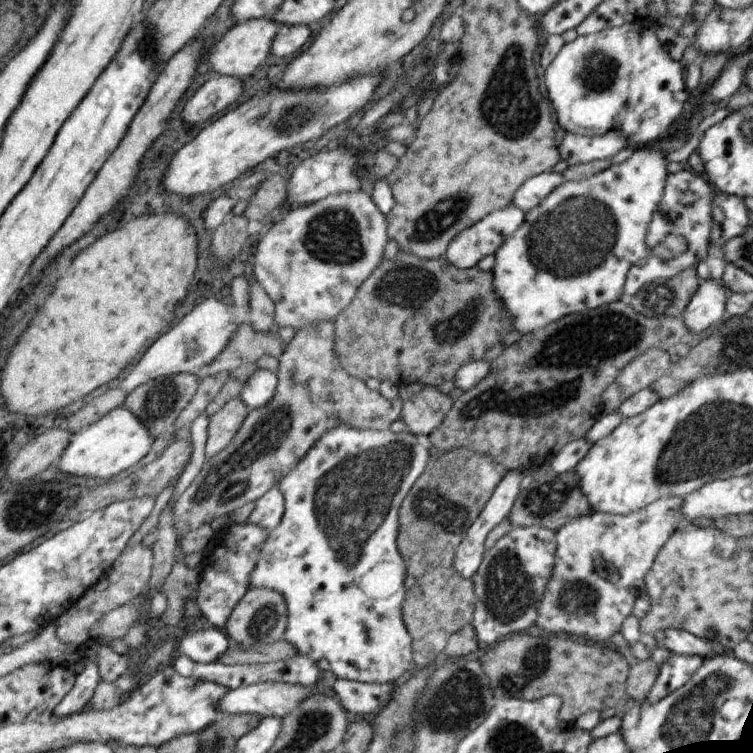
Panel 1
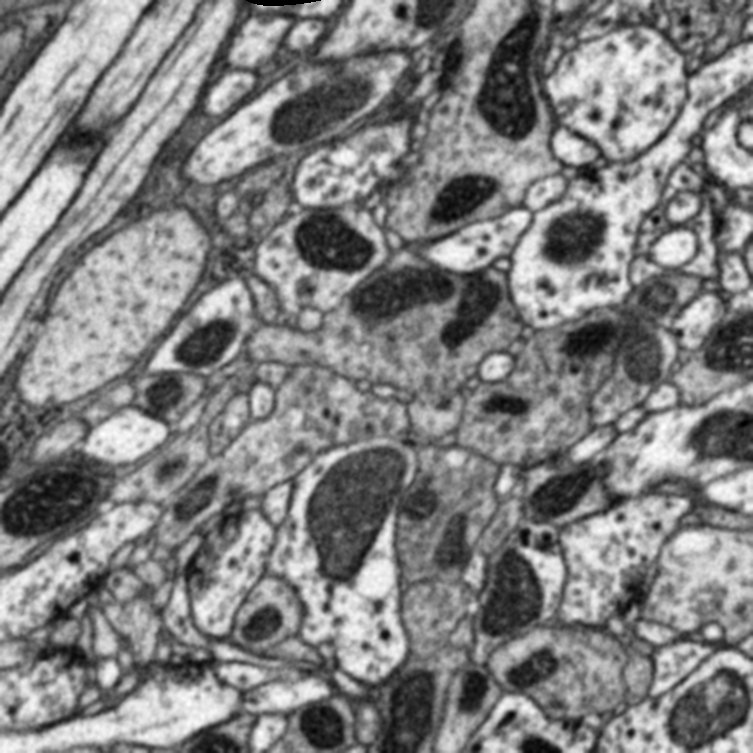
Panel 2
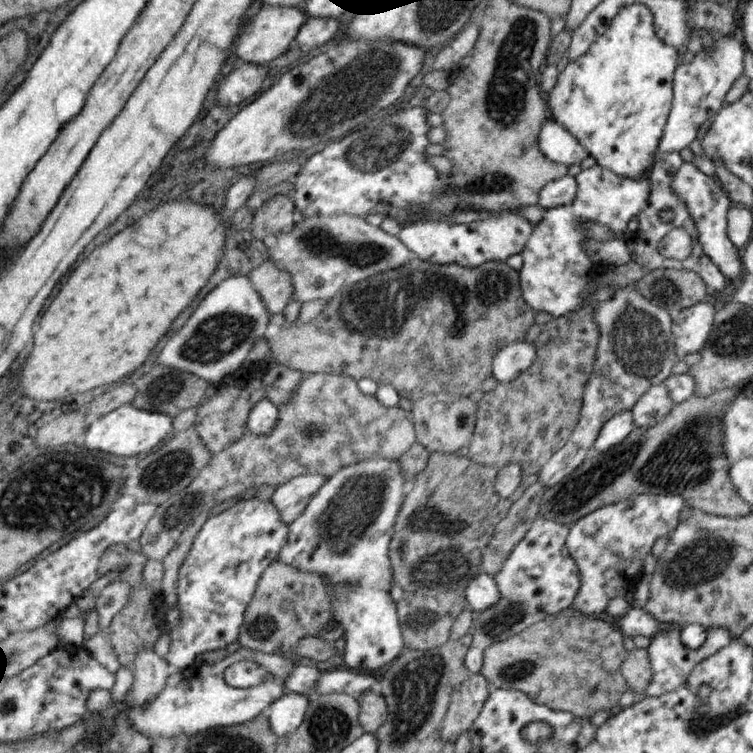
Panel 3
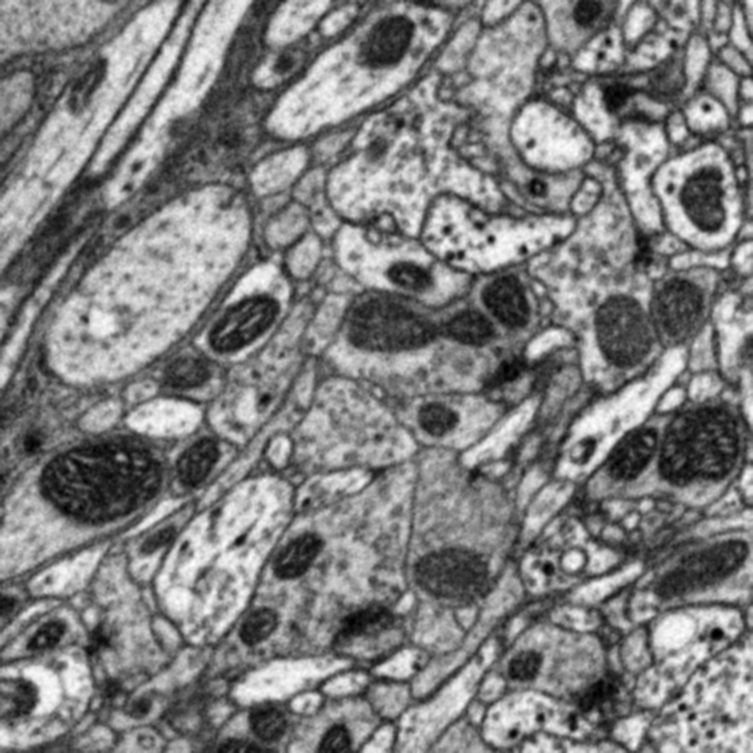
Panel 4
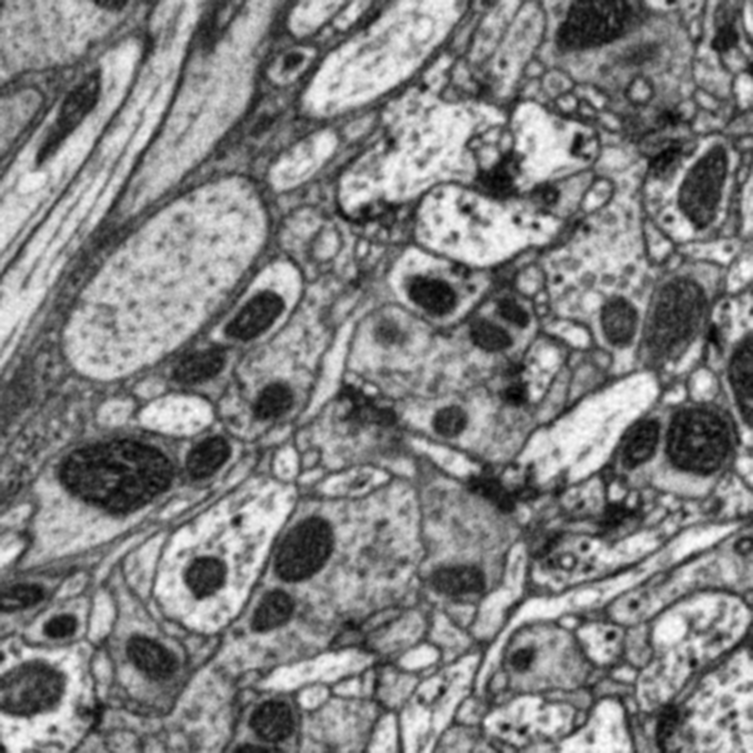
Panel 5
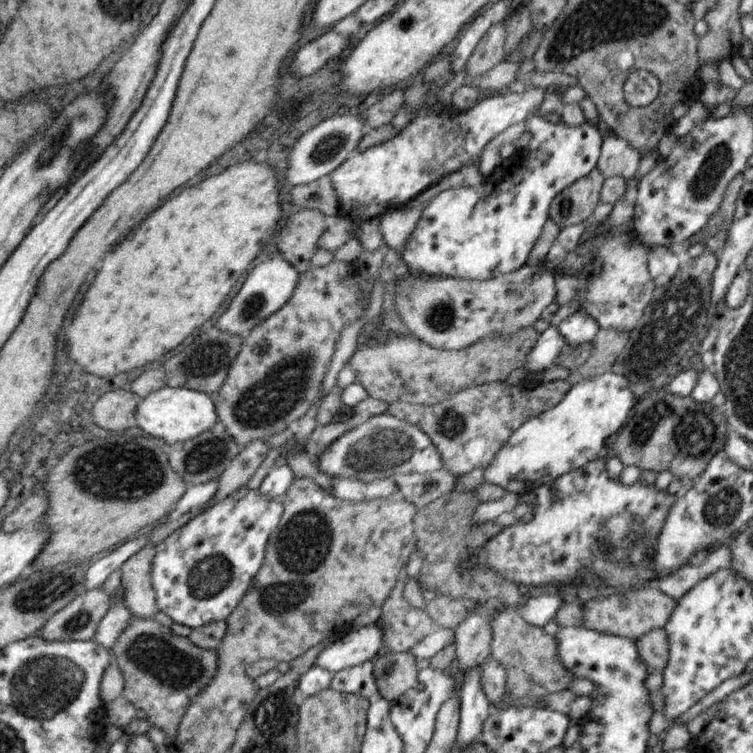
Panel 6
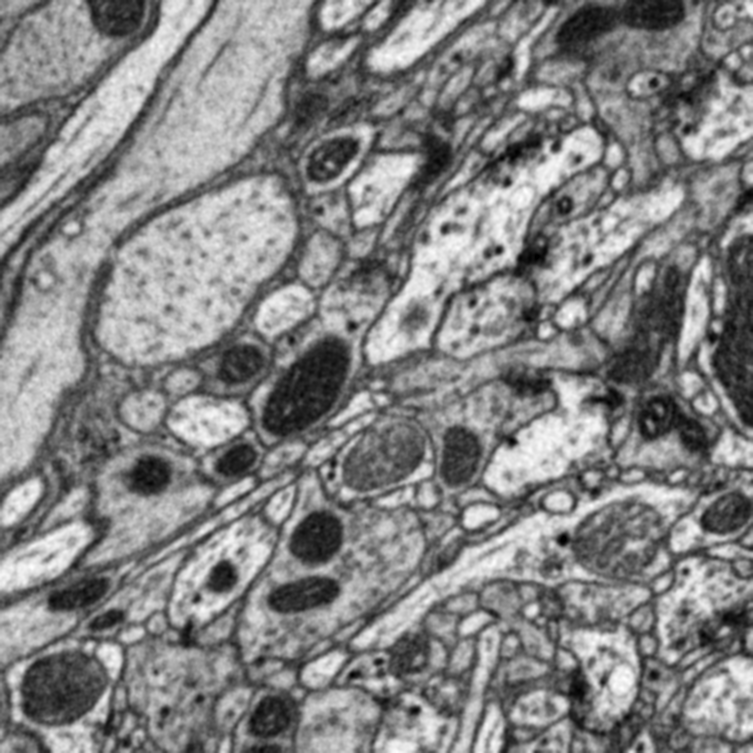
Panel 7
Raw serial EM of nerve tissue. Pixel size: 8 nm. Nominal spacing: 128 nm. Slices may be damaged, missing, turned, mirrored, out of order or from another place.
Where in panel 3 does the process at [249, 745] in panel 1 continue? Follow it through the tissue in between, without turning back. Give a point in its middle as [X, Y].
[285, 715]

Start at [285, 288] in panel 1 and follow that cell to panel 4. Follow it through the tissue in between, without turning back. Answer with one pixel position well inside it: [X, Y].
[409, 270]

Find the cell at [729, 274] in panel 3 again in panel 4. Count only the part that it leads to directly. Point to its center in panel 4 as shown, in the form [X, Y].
[703, 203]

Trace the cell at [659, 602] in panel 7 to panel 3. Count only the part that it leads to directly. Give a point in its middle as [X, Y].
[672, 663]

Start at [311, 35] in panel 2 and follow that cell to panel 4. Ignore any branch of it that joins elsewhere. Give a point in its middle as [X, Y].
[344, 15]

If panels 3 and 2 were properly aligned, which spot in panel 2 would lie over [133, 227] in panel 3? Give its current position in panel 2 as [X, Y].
[130, 229]

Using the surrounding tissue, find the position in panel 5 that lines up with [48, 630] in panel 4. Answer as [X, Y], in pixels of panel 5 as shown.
[48, 630]

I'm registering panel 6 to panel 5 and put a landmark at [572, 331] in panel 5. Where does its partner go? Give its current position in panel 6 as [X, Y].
[572, 335]

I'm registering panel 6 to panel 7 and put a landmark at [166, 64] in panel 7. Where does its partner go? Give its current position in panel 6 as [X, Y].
[175, 52]

